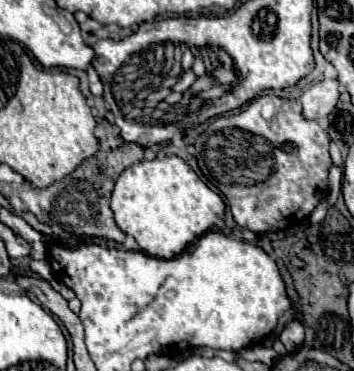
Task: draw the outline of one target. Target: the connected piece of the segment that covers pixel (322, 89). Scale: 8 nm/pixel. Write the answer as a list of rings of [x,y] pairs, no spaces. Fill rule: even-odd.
[[[322,80],[314,86],[310,86],[302,96],[300,96],[300,104],[302,104],[302,116],[306,120],[320,120],[326,118],[336,102],[338,102],[338,80]]]

